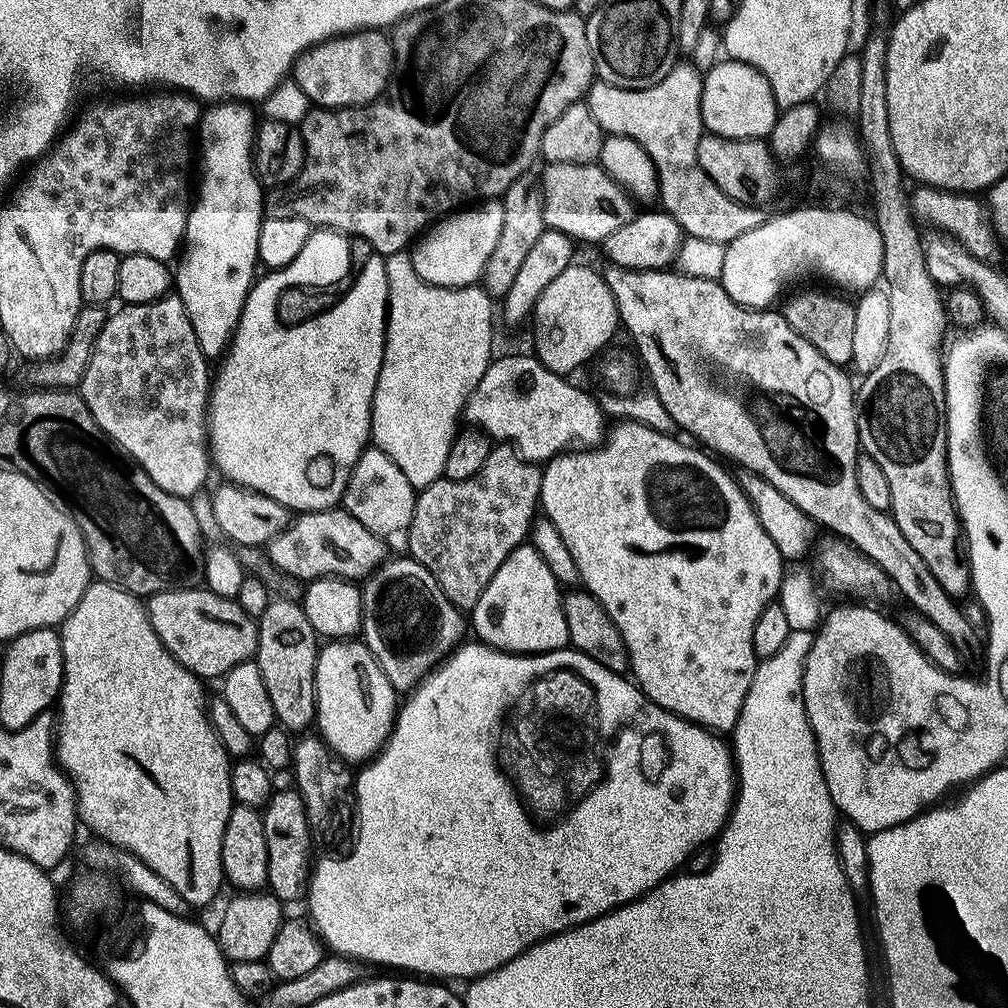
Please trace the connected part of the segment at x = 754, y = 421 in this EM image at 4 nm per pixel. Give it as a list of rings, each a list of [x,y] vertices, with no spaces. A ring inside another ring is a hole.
[[[611,263],[606,268],[606,270],[603,269],[602,275],[606,286],[613,292],[614,302],[617,303],[619,323],[623,327],[628,327],[628,332],[632,335],[633,342],[636,343],[636,352],[640,355],[641,362],[648,367],[648,376],[652,379],[651,391],[656,393],[662,406],[666,406],[666,414],[670,414],[670,418],[674,418],[677,429],[683,430],[685,428],[693,436],[693,438],[691,437],[693,441],[701,440],[701,442],[696,442],[703,445],[705,449],[711,450],[717,457],[725,456],[725,458],[720,458],[725,461],[733,460],[734,463],[740,464],[736,466],[741,469],[758,474],[763,480],[770,482],[770,486],[774,486],[782,495],[790,498],[790,502],[794,502],[794,506],[798,506],[798,510],[805,512],[821,529],[829,528],[832,531],[829,533],[833,537],[847,541],[861,554],[868,556],[889,576],[895,591],[899,594],[901,592],[912,603],[909,605],[915,611],[925,616],[930,622],[934,622],[934,626],[938,626],[938,630],[942,630],[942,634],[946,638],[950,638],[954,650],[961,658],[965,661],[976,659],[979,661],[982,656],[981,633],[980,636],[976,633],[976,628],[968,621],[967,614],[956,605],[959,603],[953,597],[948,596],[946,590],[942,590],[942,586],[938,586],[938,578],[934,578],[934,574],[930,574],[926,562],[922,562],[921,556],[914,551],[914,546],[910,546],[910,542],[906,542],[902,530],[898,530],[898,526],[893,522],[891,515],[870,506],[870,502],[866,502],[866,498],[862,498],[862,490],[858,490],[856,461],[861,447],[860,435],[856,429],[857,401],[854,399],[854,384],[848,381],[848,376],[844,373],[847,371],[841,365],[830,362],[825,356],[818,354],[818,350],[814,350],[814,346],[810,346],[810,342],[806,342],[806,338],[802,338],[802,334],[795,332],[790,326],[790,322],[786,322],[786,318],[779,311],[744,308],[733,302],[730,294],[726,294],[726,290],[721,286],[719,280],[684,276],[678,270],[632,271],[619,268],[618,265]]]

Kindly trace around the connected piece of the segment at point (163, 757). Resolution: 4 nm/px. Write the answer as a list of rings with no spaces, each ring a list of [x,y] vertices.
[[[103,582],[89,583],[88,589],[82,594],[82,598],[74,606],[74,610],[64,619],[63,624],[58,628],[60,641],[62,642],[62,658],[64,659],[64,684],[60,688],[60,698],[58,701],[58,709],[60,708],[60,716],[58,712],[58,723],[54,728],[54,747],[56,750],[56,762],[60,765],[60,769],[68,775],[68,781],[72,784],[72,788],[76,791],[76,802],[78,805],[78,816],[84,824],[92,832],[97,832],[100,836],[105,836],[108,840],[113,840],[125,853],[131,853],[142,861],[146,866],[150,866],[150,870],[154,870],[154,874],[158,874],[158,878],[162,878],[166,882],[170,882],[170,886],[174,886],[174,890],[178,890],[178,894],[184,899],[185,905],[196,908],[204,908],[216,895],[220,892],[220,887],[225,887],[224,867],[222,866],[222,833],[226,830],[226,818],[230,818],[230,810],[234,807],[232,798],[232,787],[230,786],[230,774],[232,773],[233,761],[230,759],[227,750],[220,744],[219,734],[217,734],[214,726],[208,718],[209,697],[204,696],[204,688],[201,677],[195,676],[190,670],[186,670],[186,666],[182,666],[182,662],[178,662],[170,654],[170,650],[166,650],[166,646],[158,638],[158,634],[154,634],[154,626],[150,626],[150,618],[148,617],[148,609],[142,603],[141,597],[133,596],[127,592],[125,588],[119,588],[116,584],[105,584]]]

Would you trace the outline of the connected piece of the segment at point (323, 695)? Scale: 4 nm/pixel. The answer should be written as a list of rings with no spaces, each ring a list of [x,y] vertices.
[[[363,639],[332,640],[319,649],[314,724],[316,728],[320,727],[320,739],[326,741],[341,760],[360,766],[373,759],[388,741],[392,725],[396,723],[397,711],[398,693]]]

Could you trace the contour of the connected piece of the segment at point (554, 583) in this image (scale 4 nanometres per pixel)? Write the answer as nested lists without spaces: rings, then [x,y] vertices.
[[[524,542],[510,553],[490,578],[489,584],[482,589],[477,604],[470,611],[470,628],[476,631],[475,639],[479,643],[488,644],[500,652],[535,654],[569,647],[562,585],[554,578],[554,574],[550,574],[550,566],[542,562],[542,554],[538,554],[531,543]]]

